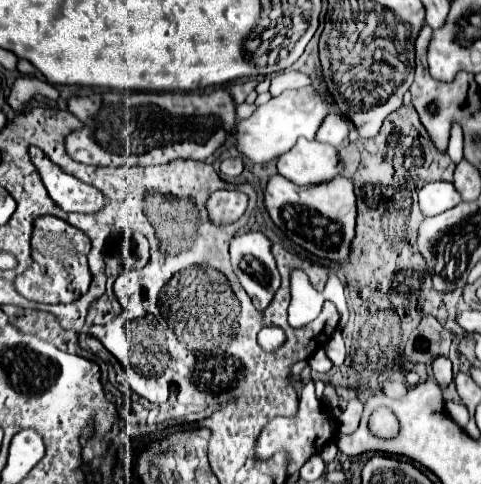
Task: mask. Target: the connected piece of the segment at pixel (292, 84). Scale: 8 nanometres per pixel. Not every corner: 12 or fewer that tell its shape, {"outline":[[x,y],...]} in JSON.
{"outline":[[295,70],[277,72],[271,78],[273,96],[287,88],[299,88],[299,78]]}

